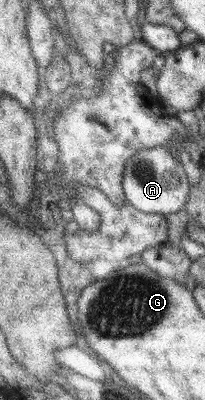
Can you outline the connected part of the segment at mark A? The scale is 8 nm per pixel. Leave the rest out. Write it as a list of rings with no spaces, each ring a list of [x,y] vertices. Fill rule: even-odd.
[[[166,147],[141,148],[132,153],[121,172],[124,201],[146,214],[167,215],[182,209],[188,196],[189,184],[177,157]]]

